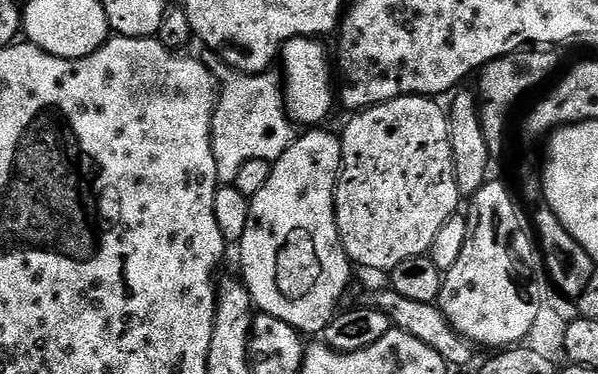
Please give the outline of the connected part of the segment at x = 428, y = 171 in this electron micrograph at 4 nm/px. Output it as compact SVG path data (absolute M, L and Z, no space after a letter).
M403 96L394 98L388 102L376 104L373 108L365 108L363 112L357 112L351 117L352 121L342 131L340 141L340 170L336 178L336 216L334 212L334 231L338 237L339 247L343 248L345 256L353 265L361 264L364 268L373 268L376 272L387 273L398 262L406 262L406 258L425 255L436 243L436 235L442 230L442 226L457 215L456 207L462 203L462 197L456 179L454 178L454 166L452 165L452 151L450 150L450 134L448 133L448 117L445 109L439 108L435 99L426 96Z

